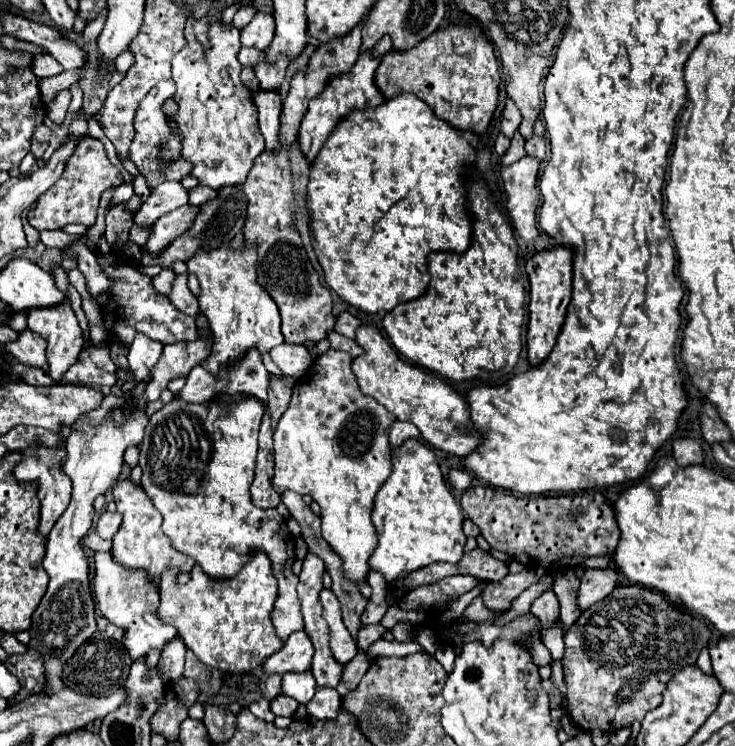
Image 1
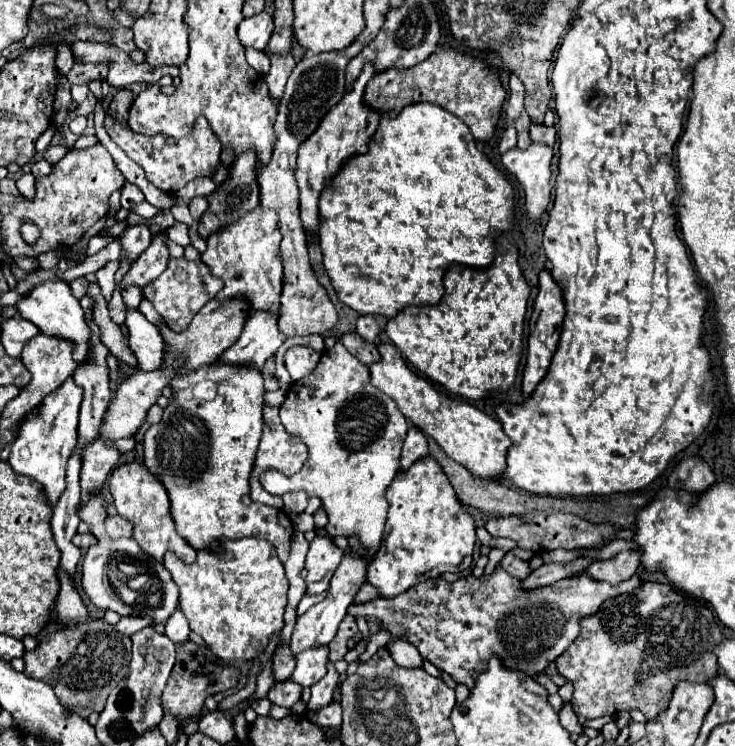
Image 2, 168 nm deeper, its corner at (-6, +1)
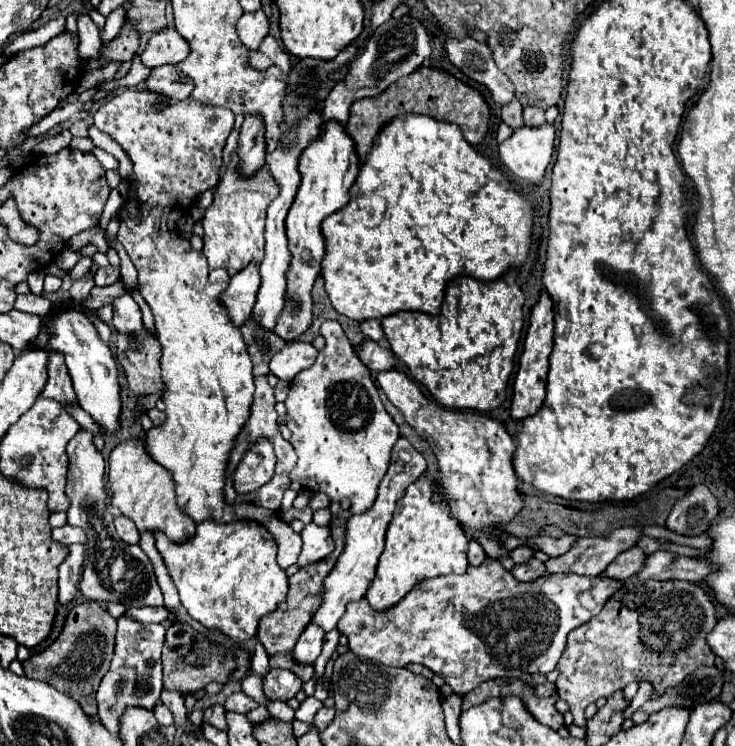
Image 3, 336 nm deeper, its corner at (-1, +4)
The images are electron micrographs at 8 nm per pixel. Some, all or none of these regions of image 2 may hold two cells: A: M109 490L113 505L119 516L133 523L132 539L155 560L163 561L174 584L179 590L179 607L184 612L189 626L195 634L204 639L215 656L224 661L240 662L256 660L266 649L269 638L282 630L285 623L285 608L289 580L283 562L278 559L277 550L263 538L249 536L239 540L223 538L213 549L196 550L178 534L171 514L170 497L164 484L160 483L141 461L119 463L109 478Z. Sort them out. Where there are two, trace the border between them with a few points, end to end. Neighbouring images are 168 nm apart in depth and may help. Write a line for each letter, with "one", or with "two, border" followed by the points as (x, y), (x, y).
A: two, border (197, 551), (192, 563), (186, 563), (170, 551), (163, 555), (163, 560)

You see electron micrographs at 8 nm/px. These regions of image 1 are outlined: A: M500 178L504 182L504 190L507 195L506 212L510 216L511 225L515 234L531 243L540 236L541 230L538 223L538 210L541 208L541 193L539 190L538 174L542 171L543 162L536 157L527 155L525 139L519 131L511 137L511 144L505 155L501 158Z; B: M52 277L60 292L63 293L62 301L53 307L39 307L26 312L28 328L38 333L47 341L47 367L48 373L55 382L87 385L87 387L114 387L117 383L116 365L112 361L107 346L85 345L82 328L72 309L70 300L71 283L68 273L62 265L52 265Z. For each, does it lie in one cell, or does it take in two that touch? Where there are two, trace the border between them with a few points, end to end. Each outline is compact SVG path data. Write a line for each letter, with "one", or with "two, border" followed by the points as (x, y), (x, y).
A: two, border (526, 153), (507, 166), (501, 166)
B: two, border (86, 345), (61, 376), (59, 382)

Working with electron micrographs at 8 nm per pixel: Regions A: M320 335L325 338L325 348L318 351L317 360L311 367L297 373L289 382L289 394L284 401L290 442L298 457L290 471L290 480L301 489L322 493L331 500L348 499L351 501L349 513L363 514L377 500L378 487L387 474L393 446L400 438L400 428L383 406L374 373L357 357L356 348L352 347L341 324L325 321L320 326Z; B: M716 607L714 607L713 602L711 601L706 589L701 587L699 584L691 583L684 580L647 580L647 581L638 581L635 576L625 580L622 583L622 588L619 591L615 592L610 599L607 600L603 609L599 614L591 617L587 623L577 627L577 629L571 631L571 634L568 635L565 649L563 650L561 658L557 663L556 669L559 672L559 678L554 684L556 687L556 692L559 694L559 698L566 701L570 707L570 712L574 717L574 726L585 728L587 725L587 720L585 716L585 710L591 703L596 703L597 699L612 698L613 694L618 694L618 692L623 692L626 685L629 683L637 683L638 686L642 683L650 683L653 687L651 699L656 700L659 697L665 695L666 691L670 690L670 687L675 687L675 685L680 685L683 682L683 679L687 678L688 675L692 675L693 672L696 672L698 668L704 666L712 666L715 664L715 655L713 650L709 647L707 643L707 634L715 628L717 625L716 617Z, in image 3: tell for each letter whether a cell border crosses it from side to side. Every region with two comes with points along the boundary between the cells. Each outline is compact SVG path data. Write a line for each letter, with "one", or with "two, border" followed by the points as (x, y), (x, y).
A: one
B: one

